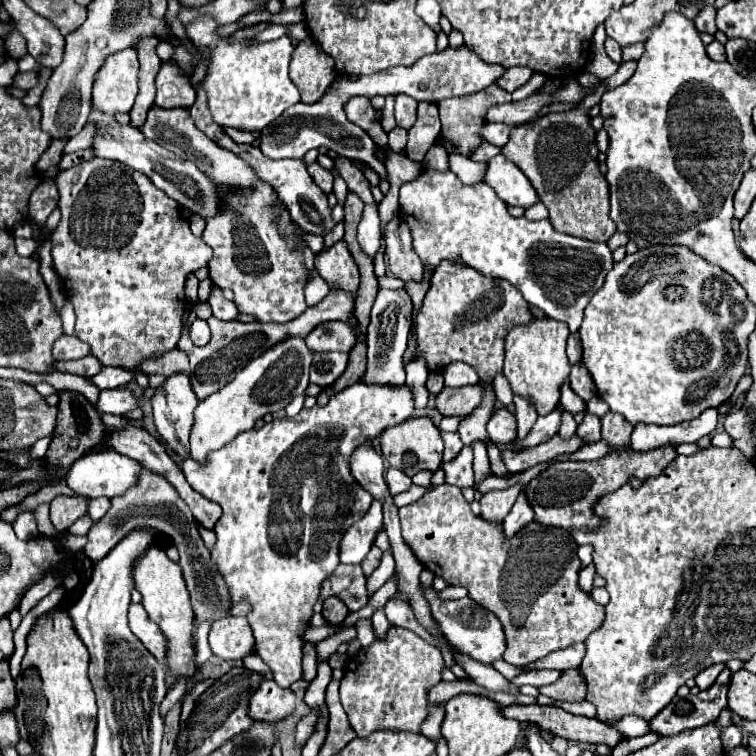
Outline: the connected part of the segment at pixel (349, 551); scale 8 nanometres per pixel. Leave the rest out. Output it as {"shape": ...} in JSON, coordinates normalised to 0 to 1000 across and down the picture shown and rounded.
{"shape":[[[496,659],[488,677],[478,688],[472,688],[472,693],[462,696],[454,704],[448,722],[448,741],[454,746],[478,746],[480,738],[488,733],[504,693],[507,693],[507,667],[504,661]]]}

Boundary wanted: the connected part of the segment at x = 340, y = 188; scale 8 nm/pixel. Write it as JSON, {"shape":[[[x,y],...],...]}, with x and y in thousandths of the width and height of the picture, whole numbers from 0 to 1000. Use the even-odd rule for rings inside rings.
{"shape":[[[439,224],[438,229],[442,234],[440,253],[446,262],[446,267],[452,274],[455,274],[455,269],[459,261],[459,254],[460,254],[459,245],[443,224]]]}

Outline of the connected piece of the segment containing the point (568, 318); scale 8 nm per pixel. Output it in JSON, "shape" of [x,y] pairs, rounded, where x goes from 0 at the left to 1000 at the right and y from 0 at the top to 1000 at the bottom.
{"shape":[[[560,222],[554,235],[533,243],[528,257],[528,288],[541,299],[546,312],[546,328],[570,360],[575,360],[575,354],[586,344],[591,344],[599,349],[610,349],[615,354],[626,354],[639,365],[671,370],[692,389],[692,394],[700,402],[713,405],[731,423],[750,426],[755,439],[766,437],[774,405],[779,402],[782,392],[798,378],[803,357],[811,354],[811,341],[803,323],[779,320],[753,310],[739,310],[726,291],[705,294],[694,286],[681,288],[671,280],[665,265],[660,265],[642,241],[618,246],[597,225],[581,228]]]}

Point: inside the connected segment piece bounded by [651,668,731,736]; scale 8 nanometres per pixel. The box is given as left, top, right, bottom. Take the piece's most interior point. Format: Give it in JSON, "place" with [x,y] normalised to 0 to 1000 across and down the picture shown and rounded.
{"place":[902,943]}

